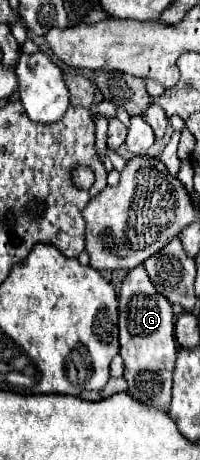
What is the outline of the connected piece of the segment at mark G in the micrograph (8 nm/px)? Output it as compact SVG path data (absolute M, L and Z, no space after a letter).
M144 266L128 272L120 286L118 298L120 312L120 356L124 360L124 380L128 382L128 394L146 402L148 406L158 406L160 410L170 410L170 390L172 390L172 370L178 354L178 344L174 338L174 314L172 304L156 292Z

